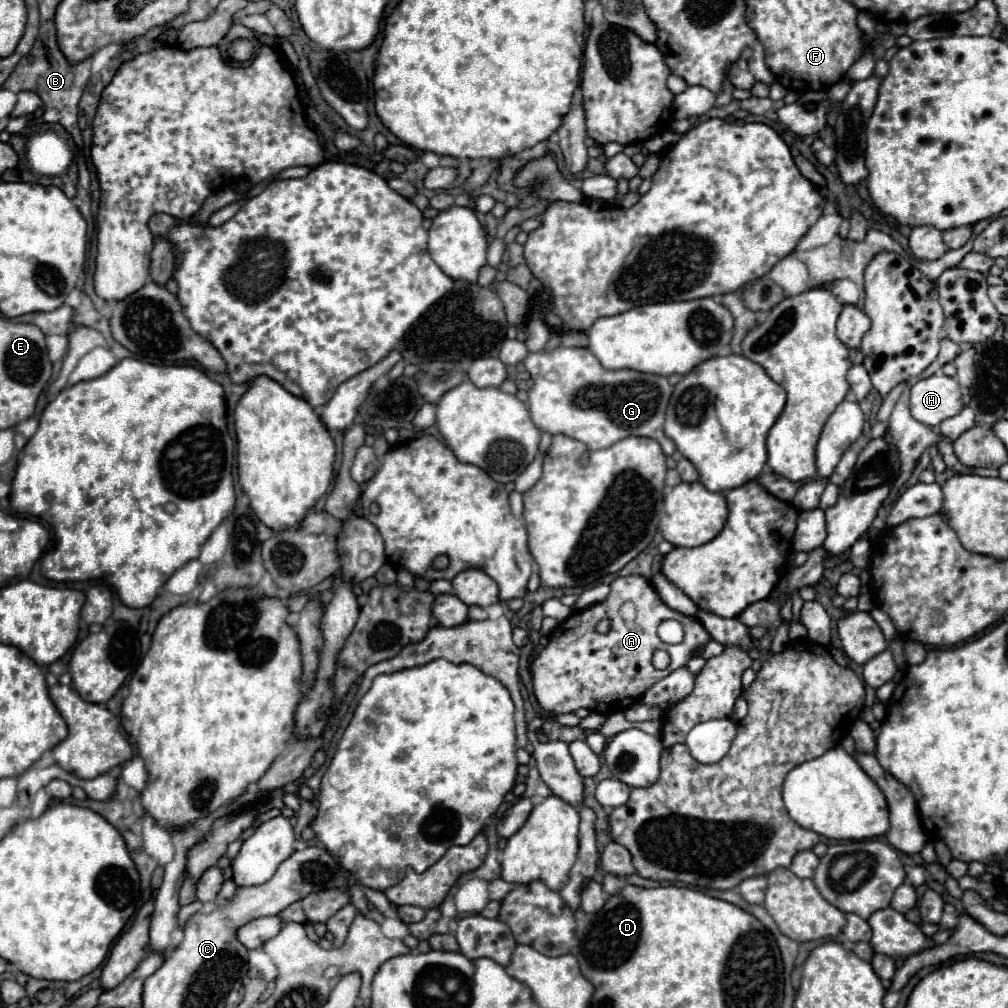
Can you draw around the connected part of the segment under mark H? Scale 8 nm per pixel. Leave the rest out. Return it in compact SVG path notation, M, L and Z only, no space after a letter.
M935 373L911 387L909 407L917 421L935 427L963 409L961 387L953 377Z

